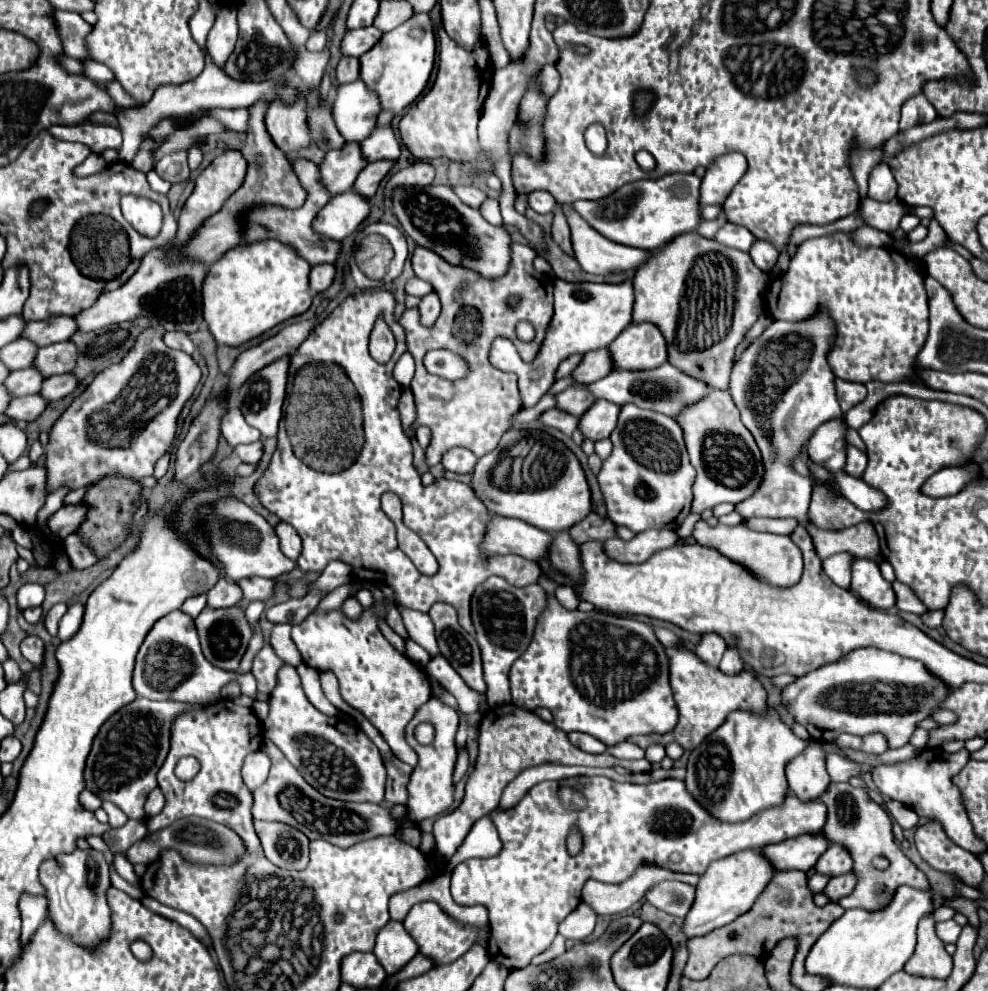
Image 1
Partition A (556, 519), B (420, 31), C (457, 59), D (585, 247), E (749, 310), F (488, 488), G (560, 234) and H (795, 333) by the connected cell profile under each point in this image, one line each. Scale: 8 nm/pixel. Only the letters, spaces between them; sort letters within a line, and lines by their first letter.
A F
B
C
D
E
G
H

